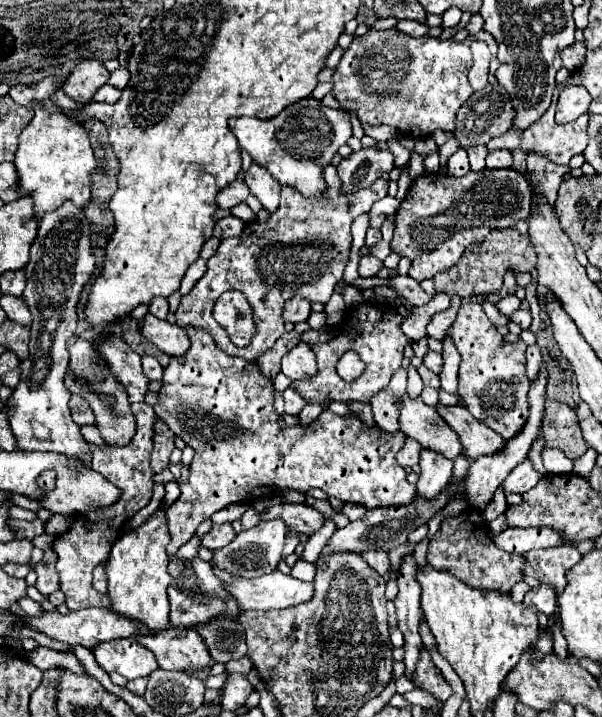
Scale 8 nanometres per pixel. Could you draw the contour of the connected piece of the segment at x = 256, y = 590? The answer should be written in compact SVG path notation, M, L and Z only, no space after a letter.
M278 569L258 579L234 579L226 583L228 591L240 603L240 609L284 609L312 599L314 583L294 579Z

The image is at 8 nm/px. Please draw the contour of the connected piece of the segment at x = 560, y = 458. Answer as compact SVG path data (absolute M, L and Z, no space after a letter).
M544 449L542 459L544 459L544 467L550 475L552 473L560 475L560 473L572 471L572 461L568 457L564 457L564 453L558 451L558 449Z

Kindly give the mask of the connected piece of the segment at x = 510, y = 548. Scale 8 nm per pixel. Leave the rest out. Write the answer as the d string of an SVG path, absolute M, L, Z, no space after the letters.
M534 527L534 529L504 529L498 535L492 535L496 547L504 549L506 553L528 553L530 549L542 549L542 547L556 547L562 545L560 533L554 529L544 529L544 527Z

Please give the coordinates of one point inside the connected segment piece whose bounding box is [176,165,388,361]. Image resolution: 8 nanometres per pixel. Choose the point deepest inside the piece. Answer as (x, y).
(301, 250)

